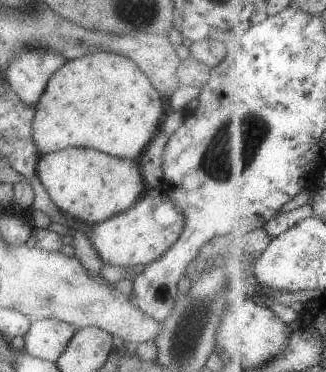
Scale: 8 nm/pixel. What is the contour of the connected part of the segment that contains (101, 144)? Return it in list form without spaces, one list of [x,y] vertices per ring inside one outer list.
[[[95,52],[66,60],[52,73],[34,107],[31,137],[38,155],[80,147],[133,161],[139,160],[147,144],[161,130],[159,128],[164,114],[162,97],[136,63],[125,56],[109,52]]]

